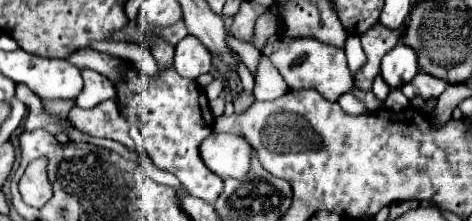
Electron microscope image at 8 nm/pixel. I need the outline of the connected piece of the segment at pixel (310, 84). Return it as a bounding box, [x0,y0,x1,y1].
[262,34,354,102]

